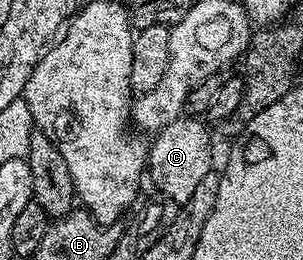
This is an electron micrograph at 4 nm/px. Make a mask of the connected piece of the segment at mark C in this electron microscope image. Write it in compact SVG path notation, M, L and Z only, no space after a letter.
M181 116L170 122L166 128L155 133L153 142L148 146L148 165L146 167L147 177L152 178L154 185L160 189L159 193L165 198L174 200L177 204L190 200L190 196L198 188L208 174L213 173L212 166L212 138L203 119L196 116Z

